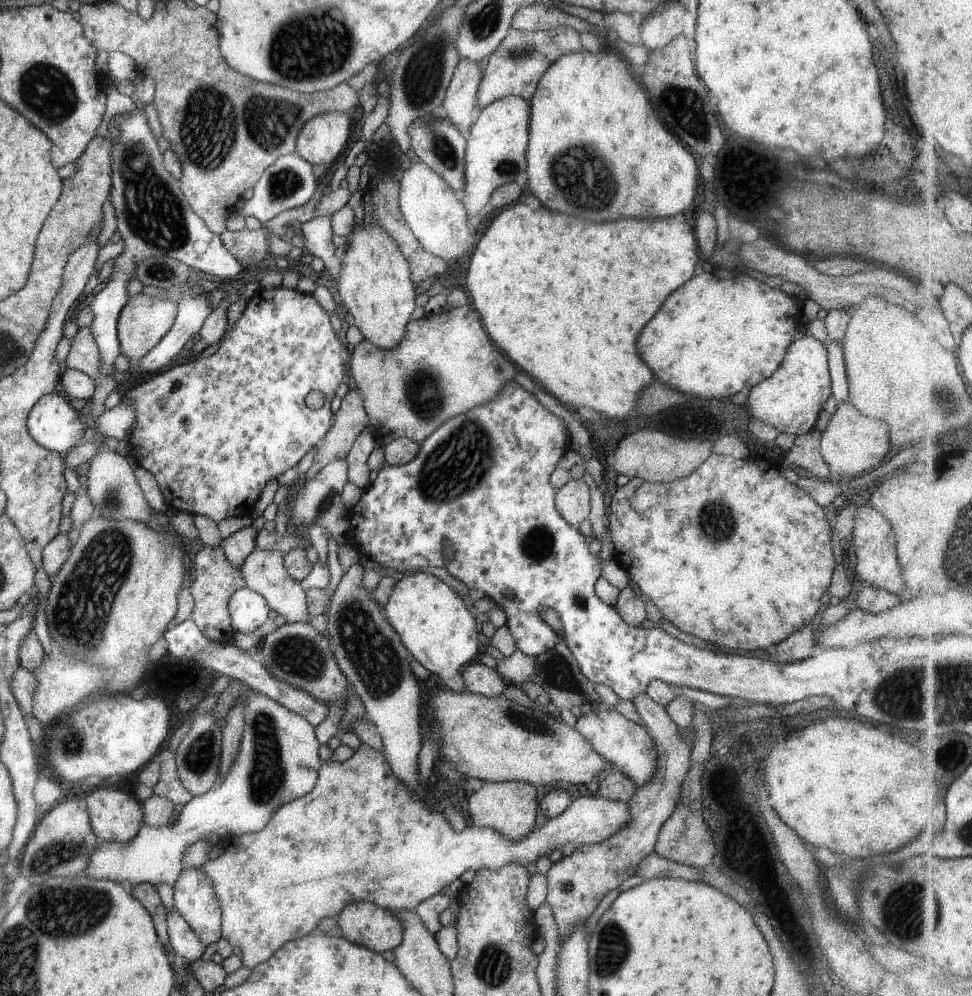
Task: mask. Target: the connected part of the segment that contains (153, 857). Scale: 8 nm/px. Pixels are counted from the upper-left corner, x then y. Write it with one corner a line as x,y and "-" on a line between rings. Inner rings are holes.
245,688
243,694
244,726
238,752
231,765
228,766
227,773
208,792
192,797
187,804
184,804
170,824
151,828
142,823
137,835
128,844
101,843
101,846
91,854
86,870
81,875
91,879
106,879
115,883
128,880
133,885
148,883
155,886
158,883
164,883
172,886
182,872
180,859
186,847
199,841
205,835
215,834
221,842
224,842
233,836
259,831
265,827
272,813
279,806
309,793
315,787
318,769
322,762
318,758
320,745
314,736
314,727
299,714
290,712
263,694
249,688

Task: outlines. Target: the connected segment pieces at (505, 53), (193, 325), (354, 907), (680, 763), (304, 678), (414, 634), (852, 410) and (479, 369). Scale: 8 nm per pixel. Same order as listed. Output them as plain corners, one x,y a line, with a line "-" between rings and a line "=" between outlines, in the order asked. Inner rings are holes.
566,25
547,31
521,31
511,27
485,64
485,71
476,93
475,112
479,112
497,98
506,95
514,95
529,102
541,76
555,60
561,56
584,50
579,35
=
203,292
194,298
185,296
177,300
177,313
171,329
139,360
136,370
141,374
149,375
169,364
169,360
176,356
183,345
190,340
190,337
198,332
198,329
203,325
203,320
210,314
211,310
207,306
206,296
207,293
=
366,901
347,904
340,911
337,924
342,938
377,953
395,949
402,940
399,918
388,909
=
645,693
636,695
631,702
639,715
640,724
645,726
647,735
655,744
656,772
646,784
635,788
634,794
626,801
628,820
624,825
601,843
575,846
569,856
552,863
547,870
544,904
549,906
555,922
558,944
559,939
566,938
591,920
601,898
612,889
617,889
628,876
634,875
635,866
652,853
656,835
663,822
671,816
680,796
681,781
690,767
690,746
681,740
678,727
666,714
666,708
656,704
=
309,623
279,626
261,642
255,655
274,678
310,693
322,703
339,700
345,705
346,692
351,692
351,688
336,666
329,642
321,633
316,633
=
407,572
393,584
385,605
381,608
384,620
399,638
400,644
407,650
427,673
435,674
445,688
455,693
465,691
460,672
463,664
469,662
479,648
477,628
473,616
465,607
463,594
455,592
453,586
446,586
441,579
422,572
=
836,402
836,409
820,436
821,458
830,472
845,478
863,475
876,468
883,456
889,452
887,423
863,416
851,403
=
469,304
445,307
438,314
424,313
419,320
409,320
403,341
391,351
382,352
363,339
354,348
349,348
346,356
355,391
362,399
368,425
375,430
375,441
379,446
400,437
421,443
453,414
487,402
517,373
517,368
487,337
478,313

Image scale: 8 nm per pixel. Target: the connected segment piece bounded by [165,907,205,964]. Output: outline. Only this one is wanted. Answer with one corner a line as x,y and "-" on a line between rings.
173,907
171,911
166,910
165,923
170,950
189,964
197,960
205,947
199,943
193,930
177,909

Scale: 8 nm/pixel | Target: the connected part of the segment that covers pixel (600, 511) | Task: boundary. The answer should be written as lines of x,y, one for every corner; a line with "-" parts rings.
587,471
584,472
581,480
585,482
589,492
589,513
586,520
591,525
592,534
601,542
602,548
598,553
598,558
603,561
612,560
612,543
608,532
605,532
607,523
607,509
605,509
605,502
603,496
599,491
597,484
593,482
591,475

